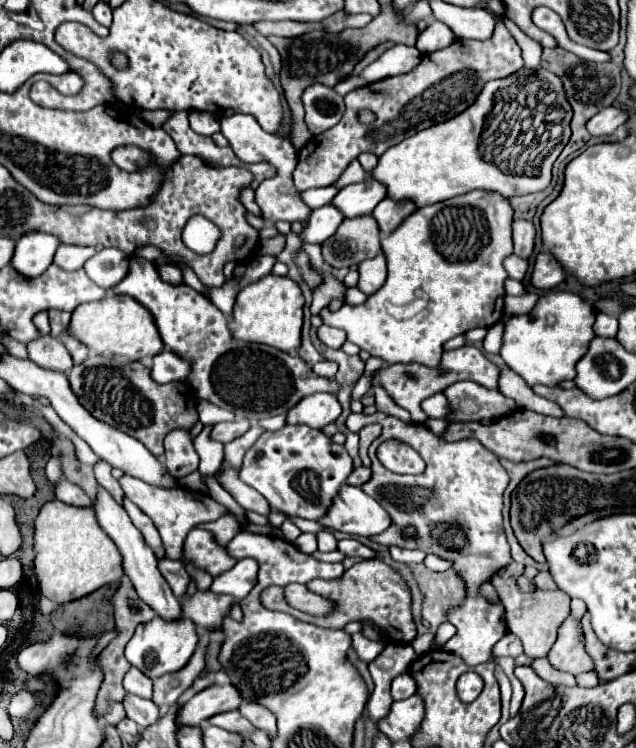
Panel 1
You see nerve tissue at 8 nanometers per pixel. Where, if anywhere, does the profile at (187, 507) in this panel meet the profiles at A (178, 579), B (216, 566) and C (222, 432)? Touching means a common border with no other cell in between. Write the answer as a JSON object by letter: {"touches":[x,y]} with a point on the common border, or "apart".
{"A":{"touches":[172,558]},"B":{"touches":[184,542]},"C":"apart"}

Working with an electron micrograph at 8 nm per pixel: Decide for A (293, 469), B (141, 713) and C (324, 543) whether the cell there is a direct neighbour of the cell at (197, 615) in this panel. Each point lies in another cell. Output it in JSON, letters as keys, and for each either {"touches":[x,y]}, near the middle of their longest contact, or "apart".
{"A":"apart","B":"apart","C":"apart"}

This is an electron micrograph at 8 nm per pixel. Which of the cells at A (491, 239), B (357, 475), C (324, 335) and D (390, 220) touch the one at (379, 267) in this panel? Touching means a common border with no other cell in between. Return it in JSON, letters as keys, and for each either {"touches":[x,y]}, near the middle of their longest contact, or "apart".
{"A":{"touches":[386,276]},"B":"apart","C":"apart","D":"apart"}

